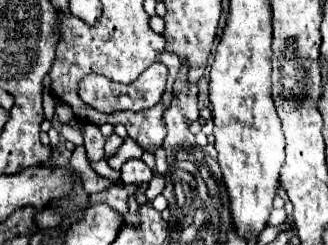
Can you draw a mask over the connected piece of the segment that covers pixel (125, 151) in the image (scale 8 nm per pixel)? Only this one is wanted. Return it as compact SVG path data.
M126 137L126 139L124 139L124 143L120 145L118 153L116 153L114 157L110 157L110 159L108 159L108 165L110 165L112 169L120 171L122 163L124 163L124 161L128 161L128 159L132 159L132 157L142 157L142 149L140 149L138 141L134 141L132 137Z

